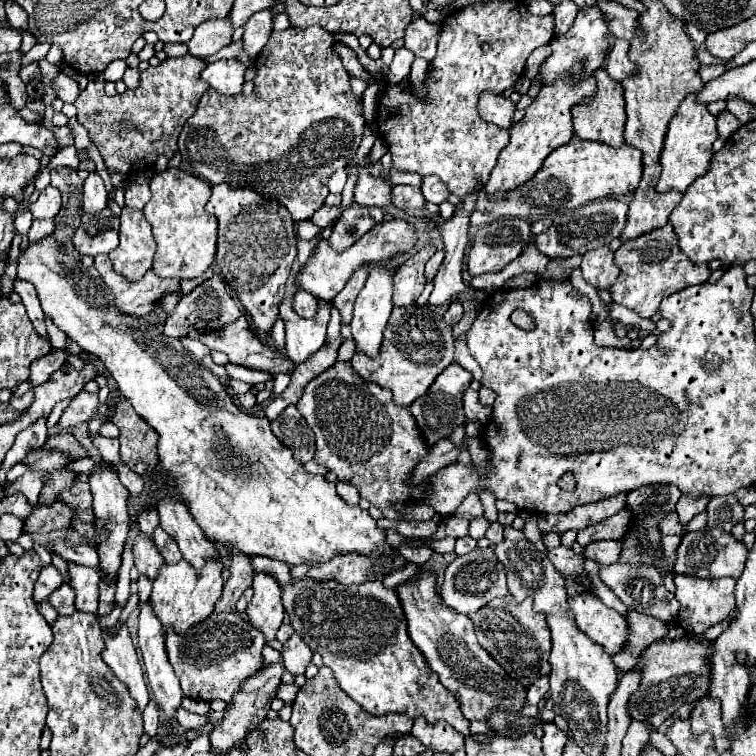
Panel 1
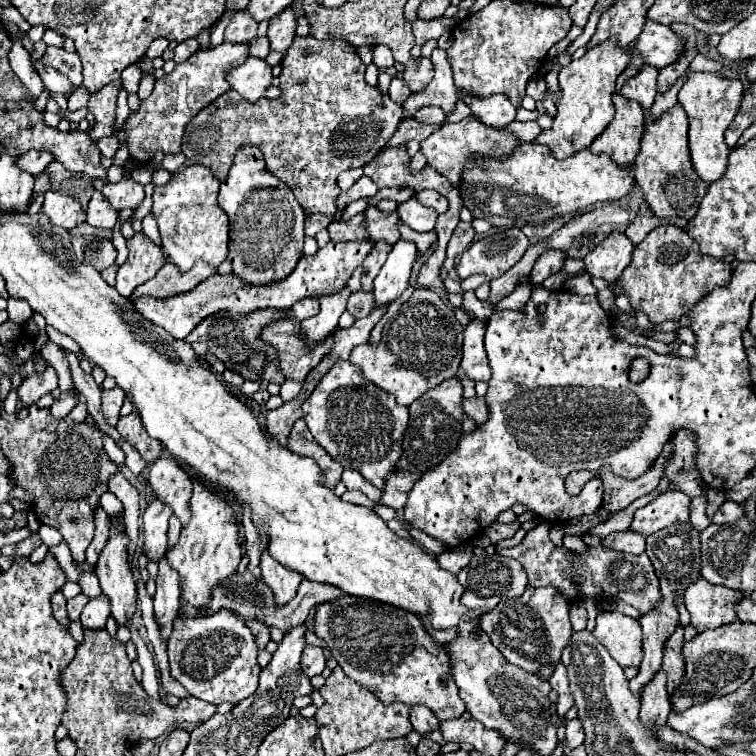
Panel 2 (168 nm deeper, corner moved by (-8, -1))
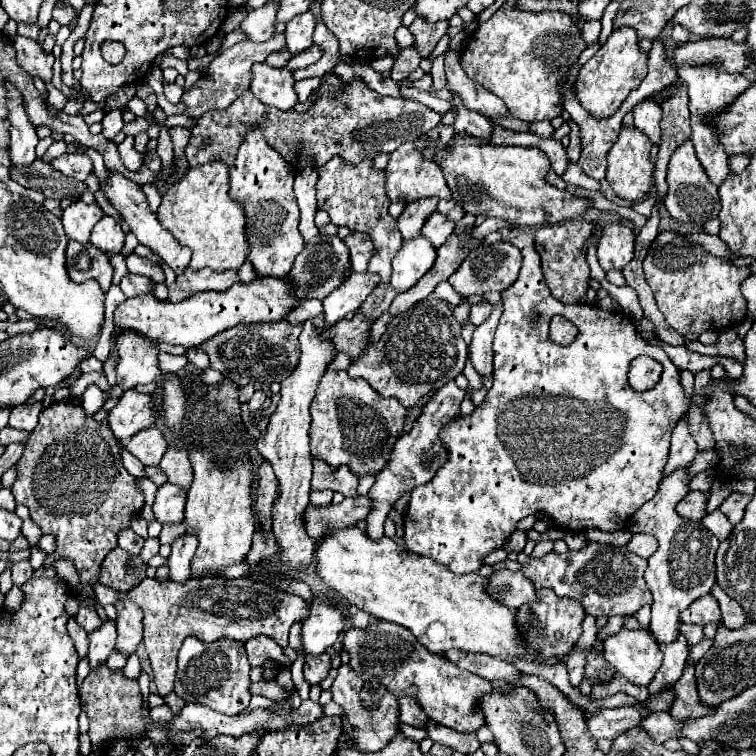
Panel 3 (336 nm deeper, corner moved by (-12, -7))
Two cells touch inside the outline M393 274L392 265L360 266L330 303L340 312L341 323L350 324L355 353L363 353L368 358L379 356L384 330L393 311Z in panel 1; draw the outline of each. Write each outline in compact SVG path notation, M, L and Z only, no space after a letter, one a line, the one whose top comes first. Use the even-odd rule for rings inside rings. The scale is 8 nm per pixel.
M369 265L360 266L346 283L344 289L334 297L331 306L340 312L341 323L348 324L353 316L354 303L364 288L369 274Z
M377 265L369 268L364 288L356 298L352 319L349 321L355 353L363 353L368 358L378 358L384 340L384 330L393 311L393 268L392 265Z

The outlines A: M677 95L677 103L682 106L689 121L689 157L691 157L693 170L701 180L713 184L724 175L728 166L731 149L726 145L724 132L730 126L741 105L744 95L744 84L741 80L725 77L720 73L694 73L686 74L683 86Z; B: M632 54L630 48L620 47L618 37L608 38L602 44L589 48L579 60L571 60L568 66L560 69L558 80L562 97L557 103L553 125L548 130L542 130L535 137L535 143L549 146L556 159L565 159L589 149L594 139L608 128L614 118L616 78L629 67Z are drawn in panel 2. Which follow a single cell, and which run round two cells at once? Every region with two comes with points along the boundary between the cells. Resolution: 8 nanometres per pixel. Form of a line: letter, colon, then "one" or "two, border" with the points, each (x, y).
A: one
B: one

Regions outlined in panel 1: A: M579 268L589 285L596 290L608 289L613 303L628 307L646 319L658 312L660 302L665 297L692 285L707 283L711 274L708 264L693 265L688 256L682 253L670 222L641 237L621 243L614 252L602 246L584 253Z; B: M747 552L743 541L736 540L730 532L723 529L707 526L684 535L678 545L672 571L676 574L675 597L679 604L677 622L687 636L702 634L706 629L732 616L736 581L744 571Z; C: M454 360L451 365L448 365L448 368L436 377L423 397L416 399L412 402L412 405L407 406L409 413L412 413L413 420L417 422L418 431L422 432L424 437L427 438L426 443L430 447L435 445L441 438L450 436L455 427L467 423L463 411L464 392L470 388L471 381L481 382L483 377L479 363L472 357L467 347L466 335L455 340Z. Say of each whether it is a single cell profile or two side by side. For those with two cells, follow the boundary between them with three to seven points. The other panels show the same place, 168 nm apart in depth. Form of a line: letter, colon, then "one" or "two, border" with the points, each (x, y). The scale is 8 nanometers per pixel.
A: two, border (613, 252), (612, 259), (618, 273), (616, 280), (609, 287), (609, 290)
B: two, border (676, 574), (689, 574), (701, 578), (732, 576), (736, 580)
C: two, border (455, 359), (465, 369), (473, 379)

